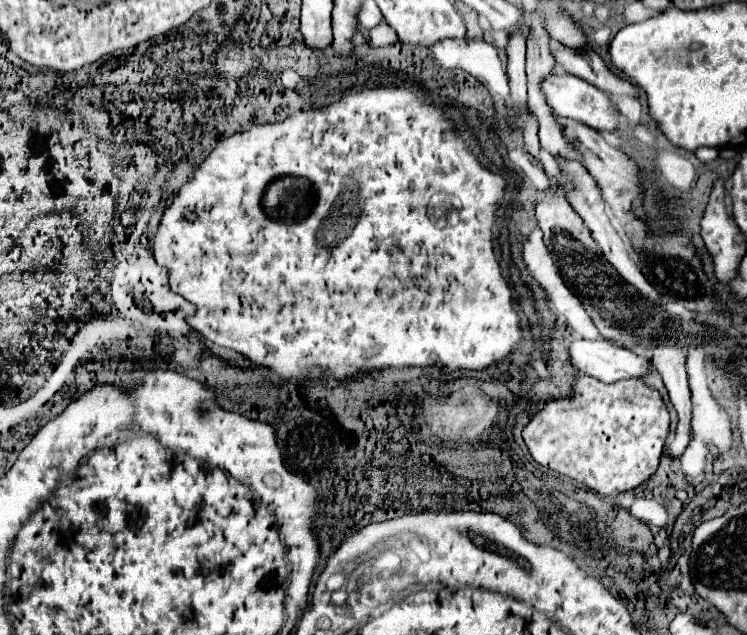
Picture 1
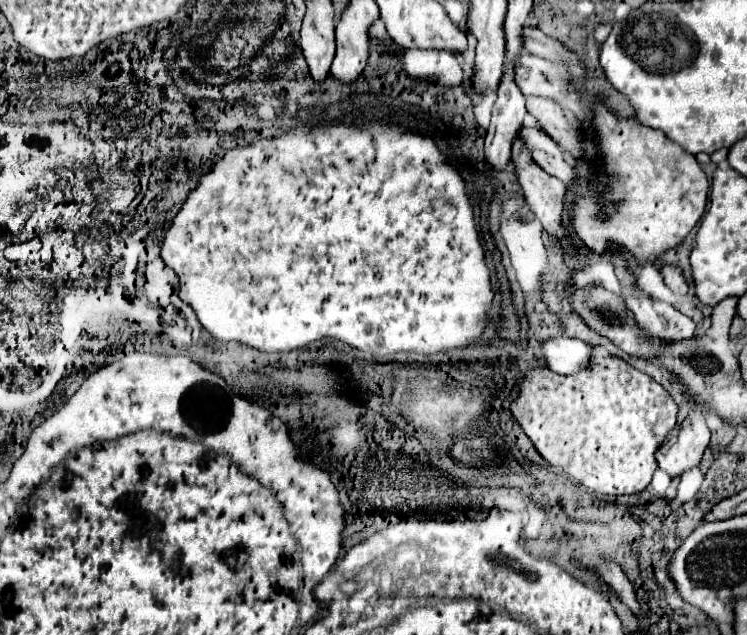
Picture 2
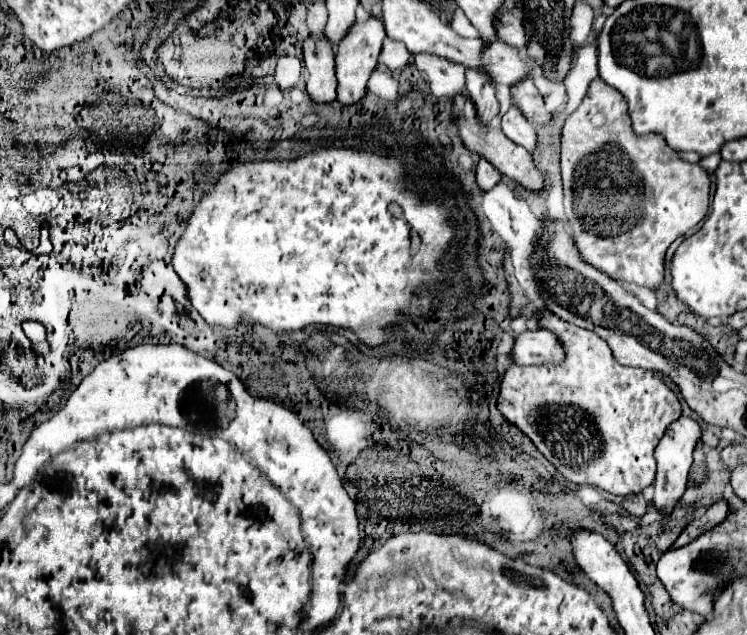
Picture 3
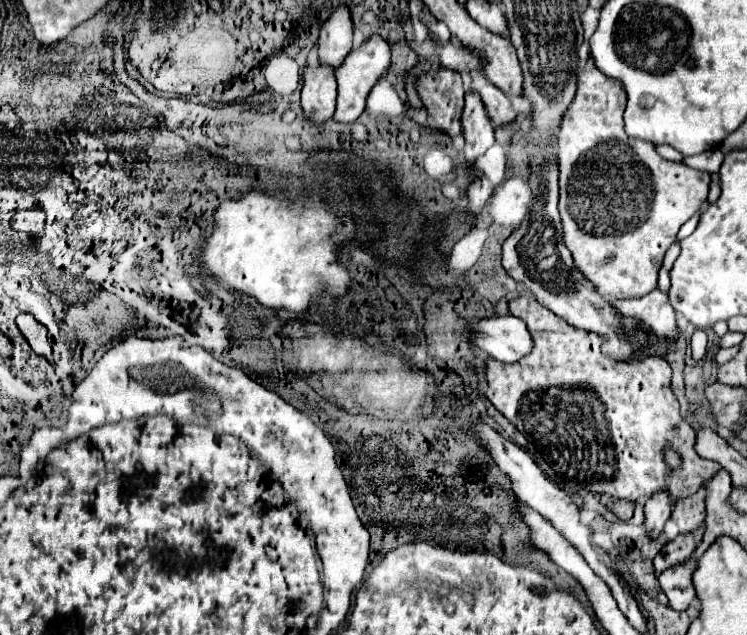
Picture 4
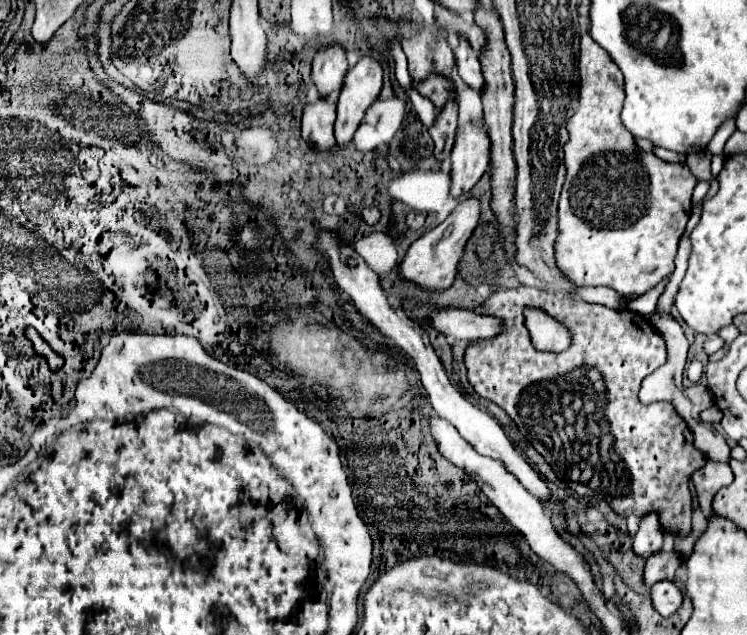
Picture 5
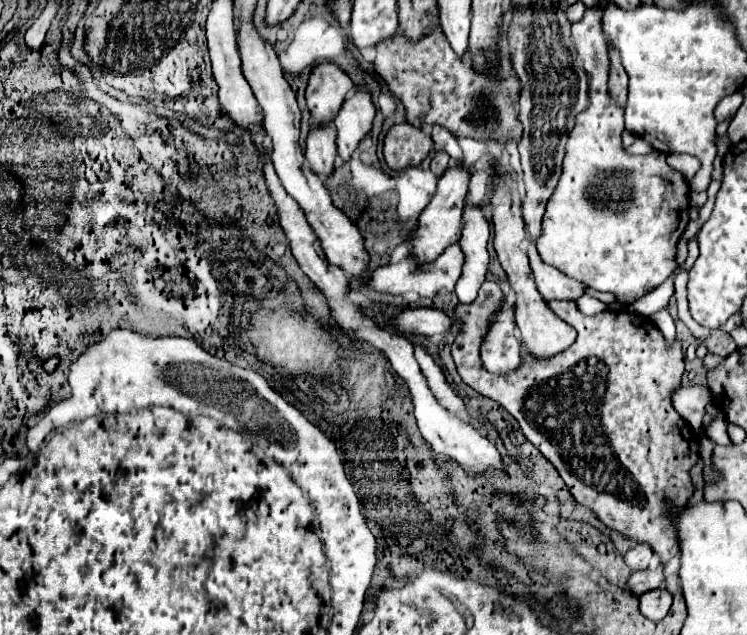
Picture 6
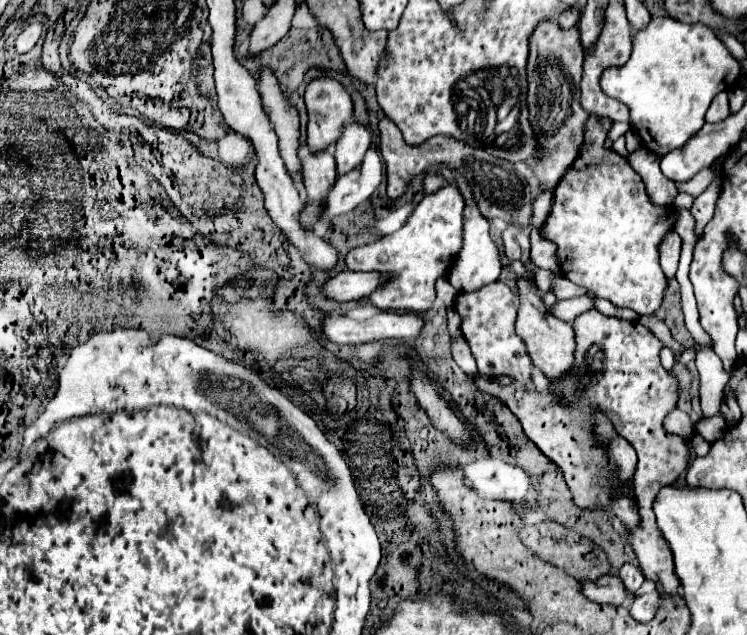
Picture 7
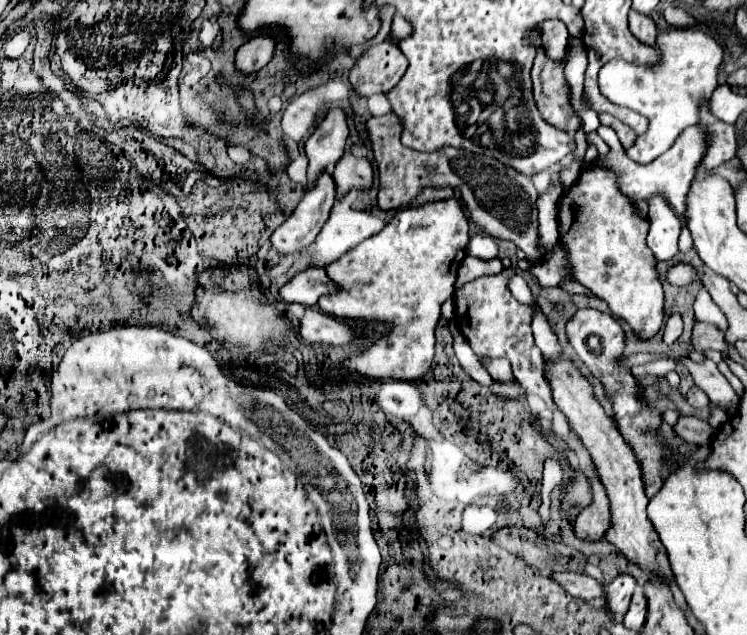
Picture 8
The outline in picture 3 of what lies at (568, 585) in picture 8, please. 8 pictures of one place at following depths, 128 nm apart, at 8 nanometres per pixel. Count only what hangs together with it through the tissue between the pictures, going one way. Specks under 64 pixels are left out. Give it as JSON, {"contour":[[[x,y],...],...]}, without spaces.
{"contour":[[[720,500],[718,504],[710,506],[708,510],[704,510],[702,514],[698,514],[688,528],[684,528],[684,532],[678,536],[678,540],[672,544],[672,550],[682,548],[684,544],[690,544],[692,540],[696,540],[700,534],[704,534],[706,530],[714,528],[716,524],[720,524],[720,520],[724,520],[724,516],[728,514],[728,504],[724,504],[724,500]]]}

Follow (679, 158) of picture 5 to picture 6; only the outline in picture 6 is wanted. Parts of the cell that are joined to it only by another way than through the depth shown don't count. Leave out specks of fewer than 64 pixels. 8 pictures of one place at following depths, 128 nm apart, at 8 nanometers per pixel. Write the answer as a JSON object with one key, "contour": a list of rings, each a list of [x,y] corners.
{"contour":[[[637,138],[637,140],[628,148],[624,148],[624,150],[629,154],[640,154],[645,155],[654,151],[654,148],[650,146],[648,142],[642,140],[642,138]]]}

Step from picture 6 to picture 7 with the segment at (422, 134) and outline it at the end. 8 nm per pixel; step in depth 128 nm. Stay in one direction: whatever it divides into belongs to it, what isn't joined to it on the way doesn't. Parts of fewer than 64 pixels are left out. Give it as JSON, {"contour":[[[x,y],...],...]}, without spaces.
{"contour":[[[388,118],[380,120],[378,130],[380,130],[380,154],[386,162],[386,176],[388,176],[386,194],[390,200],[402,198],[416,176],[426,174],[430,168],[434,168],[438,164],[446,164],[450,170],[460,172],[468,180],[474,200],[476,200],[476,206],[486,220],[500,218],[506,224],[516,224],[518,228],[530,226],[530,222],[532,222],[532,192],[530,192],[528,184],[516,176],[514,164],[494,158],[486,150],[472,148],[472,146],[468,146],[460,140],[448,138],[448,136],[434,136],[432,140],[426,140],[422,146],[408,146],[408,144],[404,144],[396,124],[392,124],[392,120],[388,120]]]}

